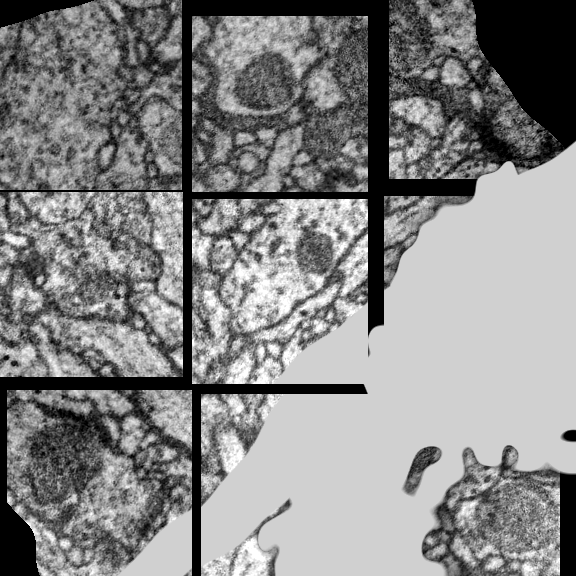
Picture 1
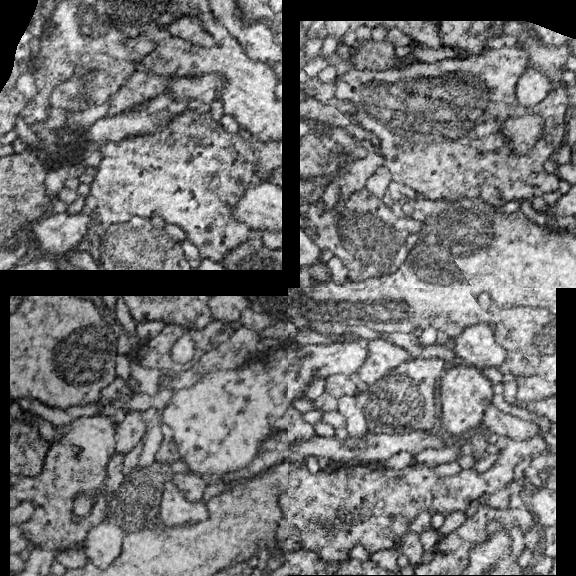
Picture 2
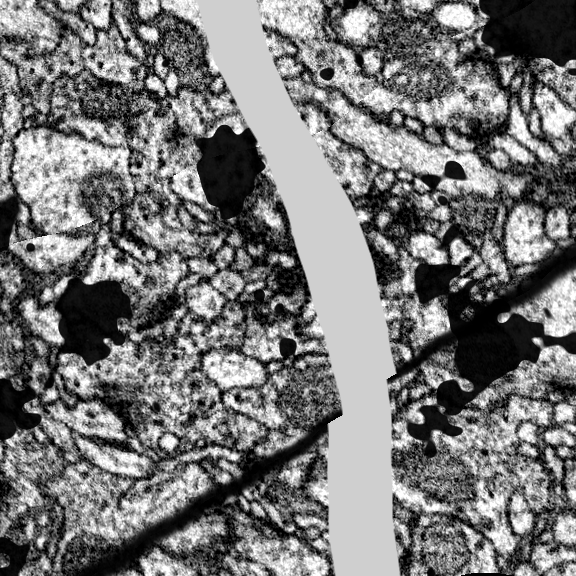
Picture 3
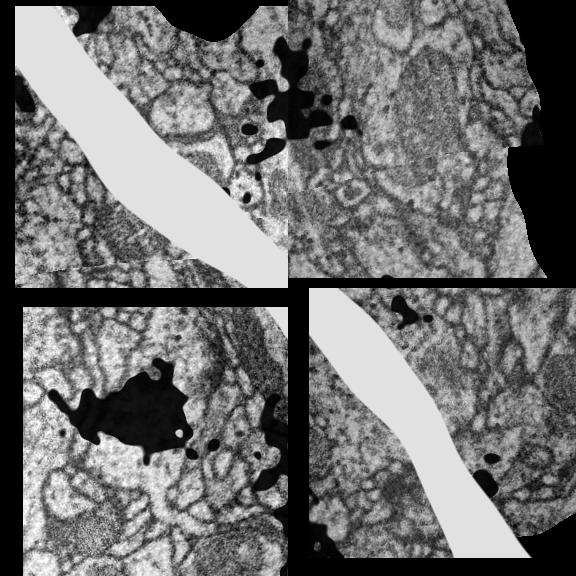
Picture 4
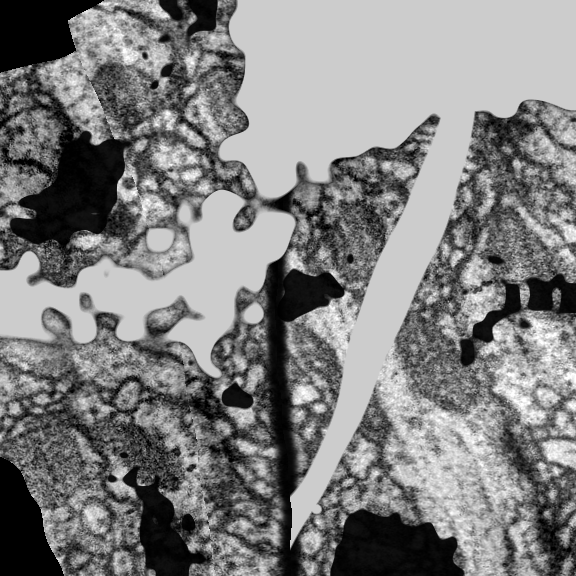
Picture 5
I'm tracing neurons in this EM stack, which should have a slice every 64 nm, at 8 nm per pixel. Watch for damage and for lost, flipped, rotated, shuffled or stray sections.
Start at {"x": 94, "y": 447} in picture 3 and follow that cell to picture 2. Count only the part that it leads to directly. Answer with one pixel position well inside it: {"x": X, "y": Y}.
{"x": 205, "y": 88}

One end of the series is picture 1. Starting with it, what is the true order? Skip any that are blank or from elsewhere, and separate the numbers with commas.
1, 4, 2, 5, 3

